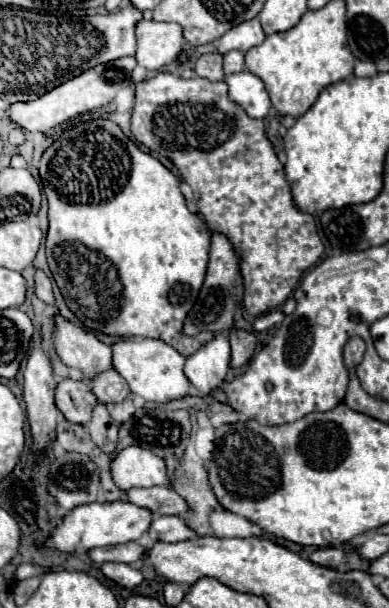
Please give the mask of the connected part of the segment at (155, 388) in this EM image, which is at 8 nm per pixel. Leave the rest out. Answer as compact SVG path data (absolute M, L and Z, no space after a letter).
M127 338L125 342L117 342L113 346L113 368L127 380L133 394L139 394L147 402L171 402L183 400L193 394L193 386L183 372L185 356L181 356L173 346L163 340L153 338Z

